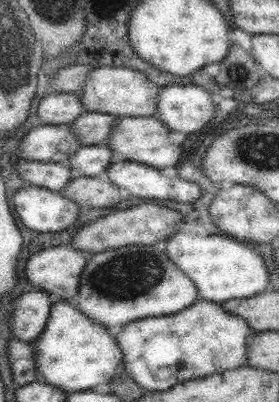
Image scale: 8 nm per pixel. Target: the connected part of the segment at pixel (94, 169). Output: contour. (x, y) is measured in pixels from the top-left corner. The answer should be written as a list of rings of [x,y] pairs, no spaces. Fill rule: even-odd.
[[[93,144],[81,146],[68,163],[77,176],[103,177],[104,169],[113,160],[115,156],[106,145]]]

